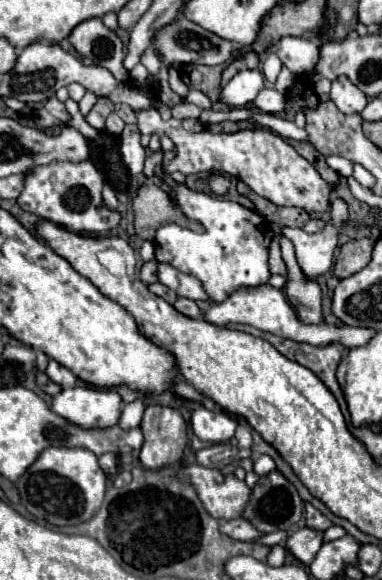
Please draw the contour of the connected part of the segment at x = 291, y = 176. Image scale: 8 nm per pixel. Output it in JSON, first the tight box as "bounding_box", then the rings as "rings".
{"bounding_box":[134,109,330,213],"rings":[[[156,109],[134,111],[138,119],[138,129],[142,133],[158,133],[168,135],[178,147],[176,157],[164,167],[164,173],[170,175],[180,171],[184,175],[190,173],[226,173],[240,181],[244,181],[254,193],[266,197],[274,205],[294,205],[304,209],[306,213],[324,213],[330,207],[330,185],[320,177],[316,167],[306,161],[302,155],[294,151],[282,137],[266,129],[244,129],[238,133],[188,133],[182,129],[180,121],[172,117],[170,121],[162,121]]]}

